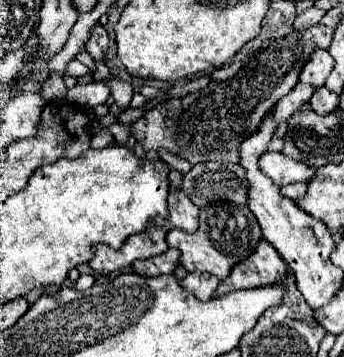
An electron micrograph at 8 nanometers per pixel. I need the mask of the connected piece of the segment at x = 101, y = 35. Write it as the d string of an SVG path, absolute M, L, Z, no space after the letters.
M94 27L90 33L90 39L86 43L86 51L94 57L94 61L104 61L108 49L108 33L104 27Z

